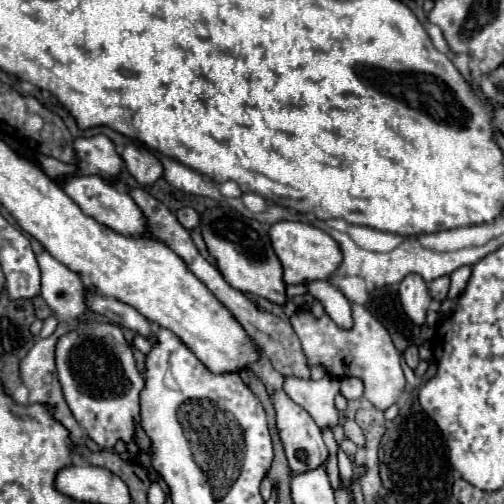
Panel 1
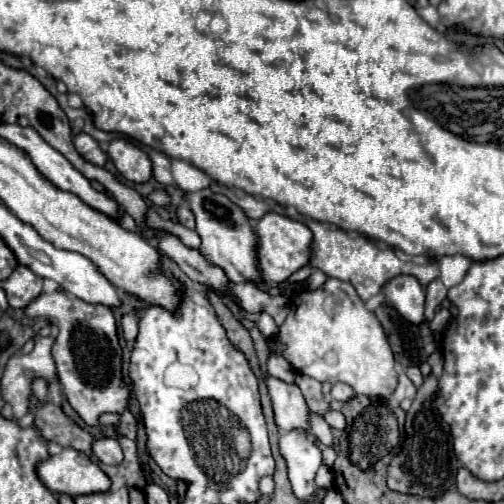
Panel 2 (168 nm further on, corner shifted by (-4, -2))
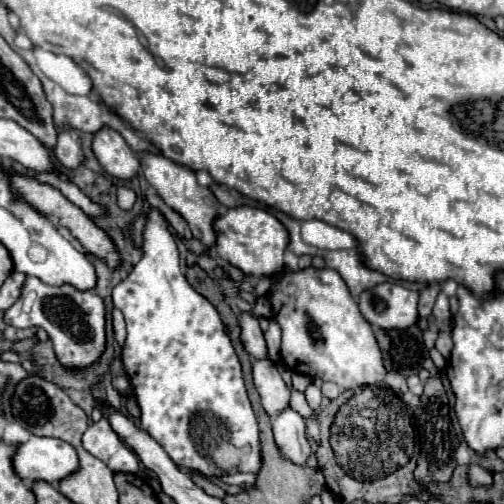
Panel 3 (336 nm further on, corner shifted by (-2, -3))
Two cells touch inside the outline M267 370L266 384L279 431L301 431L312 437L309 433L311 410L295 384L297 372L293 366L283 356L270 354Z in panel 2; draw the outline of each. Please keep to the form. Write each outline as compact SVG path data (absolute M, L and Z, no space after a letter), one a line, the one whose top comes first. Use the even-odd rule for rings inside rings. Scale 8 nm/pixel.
M270 354L267 361L267 370L269 376L282 380L285 384L293 385L295 383L297 372L283 356Z
M272 376L266 379L266 384L279 431L301 431L312 437L309 433L311 410L300 388Z

